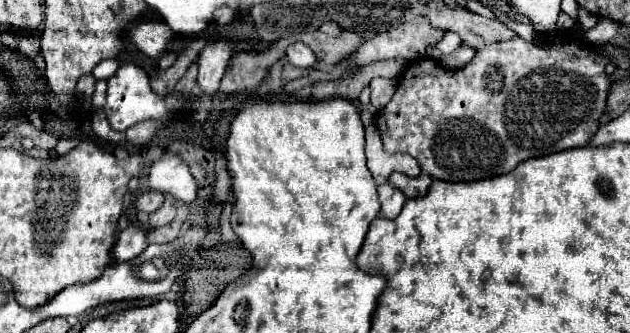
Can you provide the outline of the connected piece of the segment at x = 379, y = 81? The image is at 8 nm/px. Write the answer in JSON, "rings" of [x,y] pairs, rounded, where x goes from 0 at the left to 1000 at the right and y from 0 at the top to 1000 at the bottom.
{"rings":[[[595,234],[589,252],[589,312],[598,330],[605,330],[621,300],[624,276],[627,276],[624,246],[617,246],[614,234]]]}

